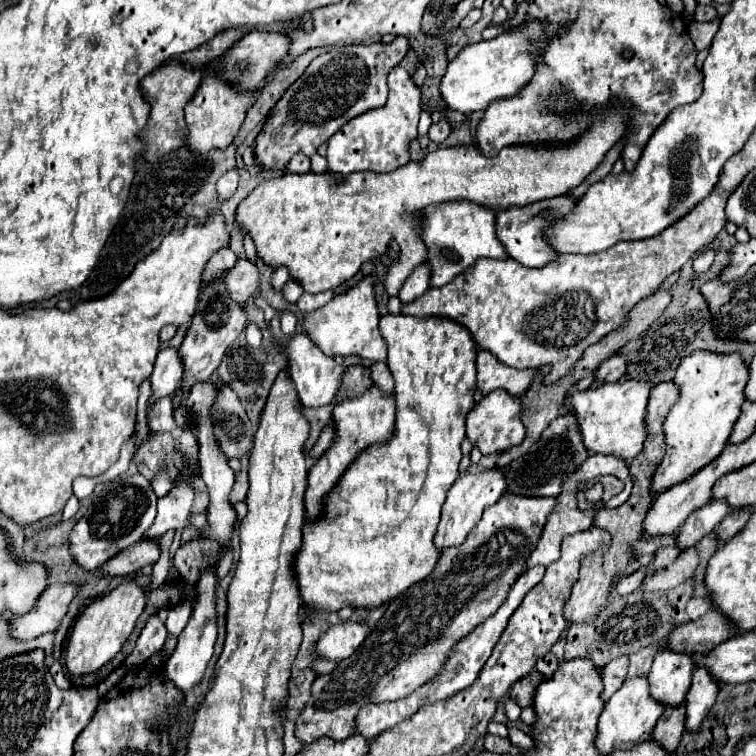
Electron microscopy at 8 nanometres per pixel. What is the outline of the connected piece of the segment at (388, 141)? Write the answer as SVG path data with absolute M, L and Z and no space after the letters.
M403 66L393 68L389 72L389 100L381 108L373 108L373 112L365 112L365 116L357 116L357 120L349 120L345 128L341 128L327 142L327 162L329 170L351 174L357 170L373 170L373 172L391 172L409 162L409 144L417 138L417 122L421 114L421 90L405 72Z

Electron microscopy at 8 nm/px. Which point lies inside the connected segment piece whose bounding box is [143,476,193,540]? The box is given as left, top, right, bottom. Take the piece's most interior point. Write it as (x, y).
(174, 509)

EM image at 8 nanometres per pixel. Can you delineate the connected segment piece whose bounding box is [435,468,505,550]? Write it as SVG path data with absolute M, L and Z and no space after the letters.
M471 468L467 474L459 476L459 480L449 490L447 502L443 506L443 516L439 522L437 536L435 536L437 548L443 550L449 546L459 546L467 538L467 534L477 526L483 508L495 504L503 492L505 492L505 478L503 478L503 472L499 468L493 468L493 470Z

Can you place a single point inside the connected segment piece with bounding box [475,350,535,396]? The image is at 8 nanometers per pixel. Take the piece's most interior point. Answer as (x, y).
(491, 374)

